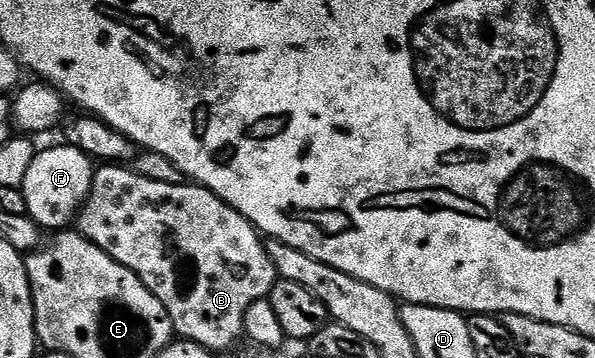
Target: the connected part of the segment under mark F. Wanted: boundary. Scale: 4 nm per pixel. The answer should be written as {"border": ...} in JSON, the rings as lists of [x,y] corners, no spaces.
{"border":[[[60,142],[57,148],[37,151],[36,157],[30,162],[30,170],[26,170],[23,194],[26,198],[28,215],[41,229],[64,230],[68,224],[77,219],[92,189],[94,160],[82,149],[73,148],[67,142]]]}

